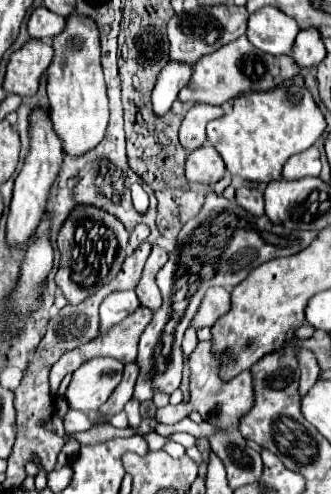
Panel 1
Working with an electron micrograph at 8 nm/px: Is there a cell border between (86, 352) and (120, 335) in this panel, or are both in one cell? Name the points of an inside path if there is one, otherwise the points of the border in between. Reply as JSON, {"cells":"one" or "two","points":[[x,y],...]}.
{"cells":"one","points":[[104,348]]}

